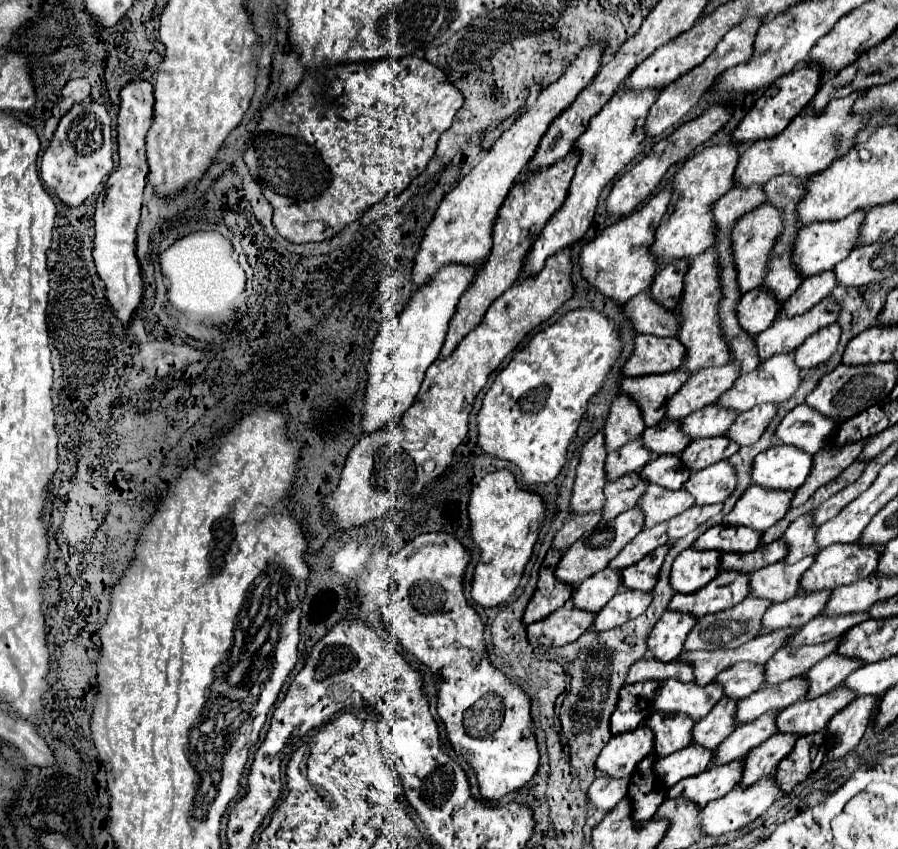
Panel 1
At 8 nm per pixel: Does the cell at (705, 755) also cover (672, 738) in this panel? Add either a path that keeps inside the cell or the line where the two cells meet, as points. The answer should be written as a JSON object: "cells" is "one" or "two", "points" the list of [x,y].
{"cells":"two","points":[[657,757],[668,757],[670,754],[676,753],[678,750],[683,750],[684,748],[686,748],[686,746],[689,746],[691,743],[693,743]]}

